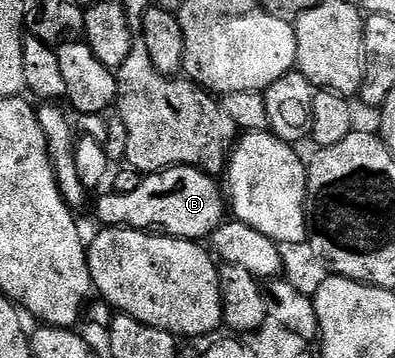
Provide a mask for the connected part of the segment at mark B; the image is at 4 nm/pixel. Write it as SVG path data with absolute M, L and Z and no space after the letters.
M164 167L162 171L153 171L143 175L143 180L133 193L119 195L108 193L99 199L95 207L95 215L103 222L104 228L126 227L132 231L150 232L158 229L173 239L190 239L203 241L212 235L225 219L225 195L214 183L212 176L200 167Z

